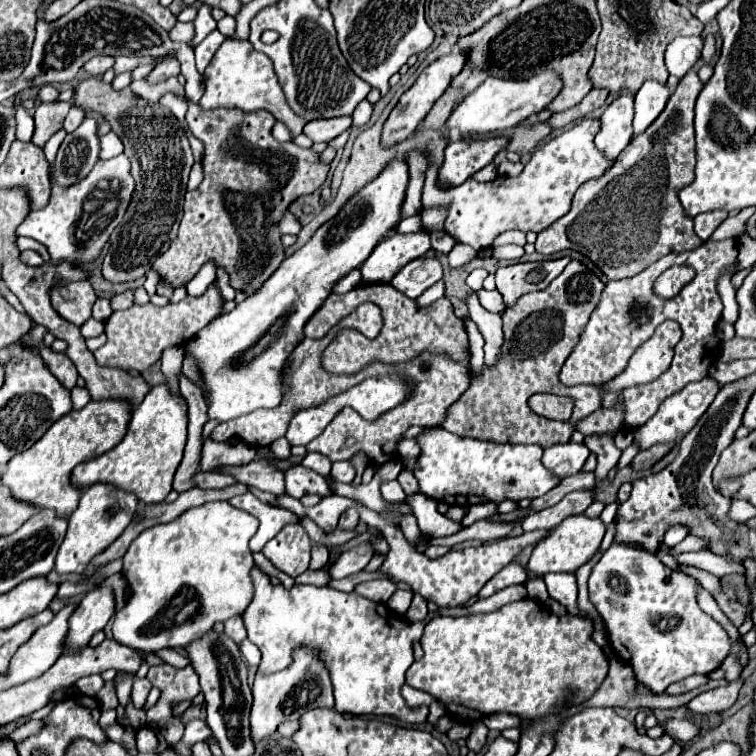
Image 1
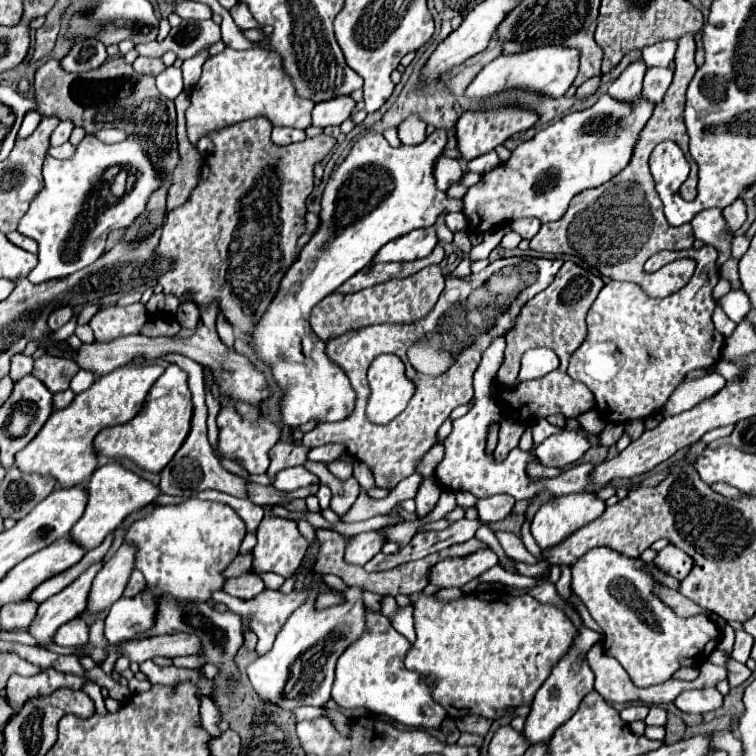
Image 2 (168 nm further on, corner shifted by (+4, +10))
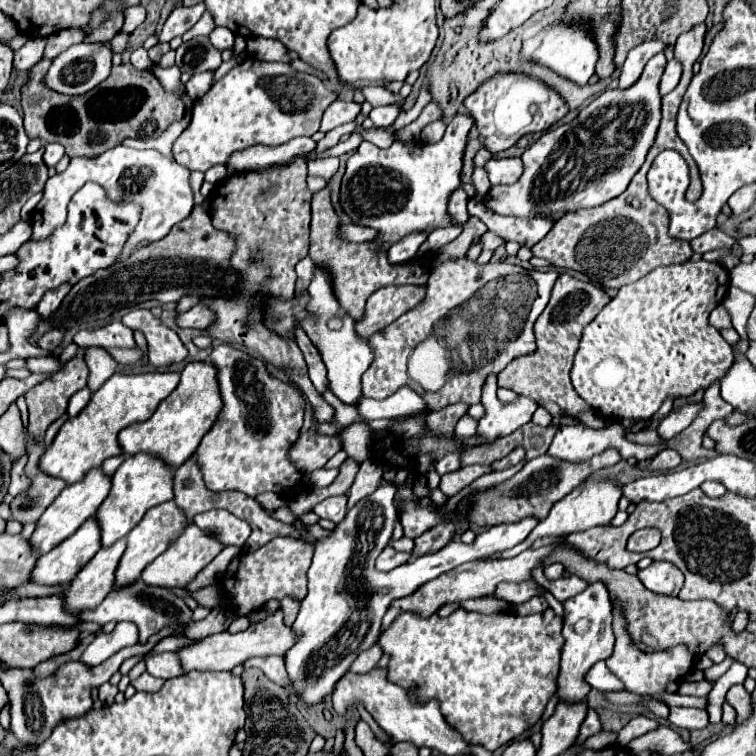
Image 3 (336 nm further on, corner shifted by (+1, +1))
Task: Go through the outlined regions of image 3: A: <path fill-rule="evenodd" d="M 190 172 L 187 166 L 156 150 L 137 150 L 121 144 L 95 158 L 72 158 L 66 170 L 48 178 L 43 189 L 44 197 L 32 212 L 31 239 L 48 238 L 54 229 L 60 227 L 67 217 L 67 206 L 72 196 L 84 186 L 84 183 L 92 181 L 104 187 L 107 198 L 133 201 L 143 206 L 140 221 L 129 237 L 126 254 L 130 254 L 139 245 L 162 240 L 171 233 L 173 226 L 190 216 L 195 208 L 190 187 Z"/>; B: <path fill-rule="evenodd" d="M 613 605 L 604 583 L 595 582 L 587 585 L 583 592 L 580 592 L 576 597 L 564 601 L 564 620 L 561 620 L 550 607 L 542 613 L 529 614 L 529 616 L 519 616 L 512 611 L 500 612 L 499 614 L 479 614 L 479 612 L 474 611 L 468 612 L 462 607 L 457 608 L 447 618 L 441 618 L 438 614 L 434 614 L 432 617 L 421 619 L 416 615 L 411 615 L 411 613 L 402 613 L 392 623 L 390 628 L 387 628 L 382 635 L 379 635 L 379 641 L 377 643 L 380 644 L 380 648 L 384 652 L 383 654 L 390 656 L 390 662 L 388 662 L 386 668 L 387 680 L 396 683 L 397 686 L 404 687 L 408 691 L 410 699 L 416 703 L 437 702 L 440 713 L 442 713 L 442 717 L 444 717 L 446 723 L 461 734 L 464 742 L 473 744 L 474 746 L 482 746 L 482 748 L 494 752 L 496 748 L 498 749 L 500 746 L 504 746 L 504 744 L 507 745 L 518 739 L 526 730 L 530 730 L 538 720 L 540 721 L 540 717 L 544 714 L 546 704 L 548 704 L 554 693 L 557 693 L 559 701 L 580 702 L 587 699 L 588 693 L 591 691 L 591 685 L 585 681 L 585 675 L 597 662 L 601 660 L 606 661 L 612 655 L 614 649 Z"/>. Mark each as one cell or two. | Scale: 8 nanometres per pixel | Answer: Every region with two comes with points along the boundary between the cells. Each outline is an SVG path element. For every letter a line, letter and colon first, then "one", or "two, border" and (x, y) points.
A: one
B: two, border (563, 620), (561, 636), (564, 640), (560, 647), (559, 669), (556, 681), (557, 692)

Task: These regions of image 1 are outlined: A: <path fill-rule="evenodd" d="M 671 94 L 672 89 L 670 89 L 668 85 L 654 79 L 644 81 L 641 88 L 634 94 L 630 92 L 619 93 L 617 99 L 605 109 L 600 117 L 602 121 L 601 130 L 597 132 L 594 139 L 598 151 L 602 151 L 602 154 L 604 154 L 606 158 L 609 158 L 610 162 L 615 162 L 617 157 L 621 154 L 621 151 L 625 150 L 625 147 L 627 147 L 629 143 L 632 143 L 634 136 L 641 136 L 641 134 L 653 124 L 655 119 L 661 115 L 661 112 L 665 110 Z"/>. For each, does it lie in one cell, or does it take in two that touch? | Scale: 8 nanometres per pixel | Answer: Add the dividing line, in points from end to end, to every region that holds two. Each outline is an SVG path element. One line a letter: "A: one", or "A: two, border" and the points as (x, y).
A: two, border (634, 94), (632, 119), (634, 135)

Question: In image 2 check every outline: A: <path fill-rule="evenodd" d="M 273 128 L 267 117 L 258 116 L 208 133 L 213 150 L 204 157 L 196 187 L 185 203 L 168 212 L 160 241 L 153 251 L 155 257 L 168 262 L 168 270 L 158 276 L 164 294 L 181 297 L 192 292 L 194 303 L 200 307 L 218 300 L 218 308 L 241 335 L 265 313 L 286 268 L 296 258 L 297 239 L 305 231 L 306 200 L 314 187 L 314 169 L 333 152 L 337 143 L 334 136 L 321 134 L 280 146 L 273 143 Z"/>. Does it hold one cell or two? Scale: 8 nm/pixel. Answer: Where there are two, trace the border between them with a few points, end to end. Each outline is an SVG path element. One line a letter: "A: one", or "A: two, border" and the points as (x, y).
A: one

